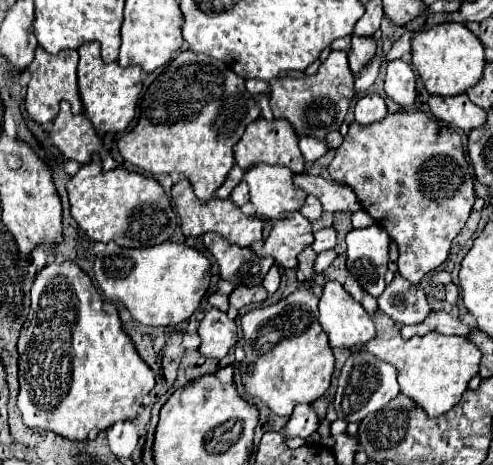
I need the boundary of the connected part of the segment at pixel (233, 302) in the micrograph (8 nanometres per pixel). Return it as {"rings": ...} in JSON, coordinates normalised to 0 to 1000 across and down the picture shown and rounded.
{"rings":[[[521,613],[521,617],[481,617],[469,634],[465,634],[465,656],[477,665],[489,665],[497,656],[509,652],[533,652],[542,643],[542,626]]]}

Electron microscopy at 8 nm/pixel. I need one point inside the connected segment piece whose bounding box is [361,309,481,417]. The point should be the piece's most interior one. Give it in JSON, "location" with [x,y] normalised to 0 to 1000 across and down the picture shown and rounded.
{"location":[878,798]}

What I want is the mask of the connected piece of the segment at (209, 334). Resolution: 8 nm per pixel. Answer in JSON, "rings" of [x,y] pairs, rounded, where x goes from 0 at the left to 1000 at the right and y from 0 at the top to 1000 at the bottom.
{"rings":[[[424,665],[400,708],[408,725],[404,759],[416,768],[452,772],[460,755],[481,738],[481,699],[452,669]]]}

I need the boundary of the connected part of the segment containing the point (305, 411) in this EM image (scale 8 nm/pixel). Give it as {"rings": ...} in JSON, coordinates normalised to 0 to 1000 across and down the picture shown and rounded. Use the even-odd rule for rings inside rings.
{"rings":[[[602,871],[570,931],[578,944],[594,944],[594,940],[623,944],[623,935],[643,927],[643,905],[647,901],[643,901],[639,884],[631,880],[631,871]]]}

